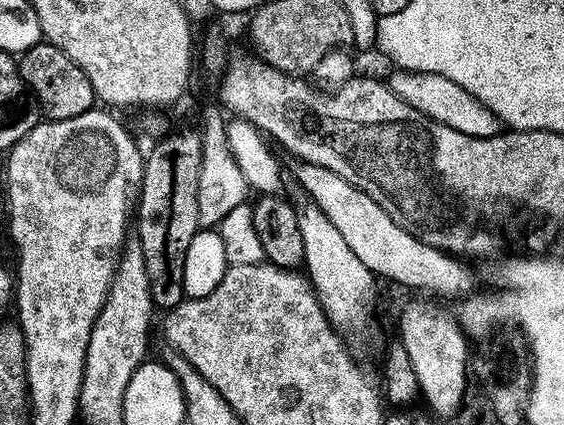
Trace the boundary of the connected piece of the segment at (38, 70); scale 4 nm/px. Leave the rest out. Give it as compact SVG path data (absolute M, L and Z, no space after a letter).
M39 43L21 54L17 58L16 64L18 74L22 76L22 81L32 94L33 100L45 120L63 121L64 119L76 119L76 115L84 115L90 109L95 108L94 88L88 79L88 75L75 61L68 59L68 55L60 47L56 47L52 43Z

